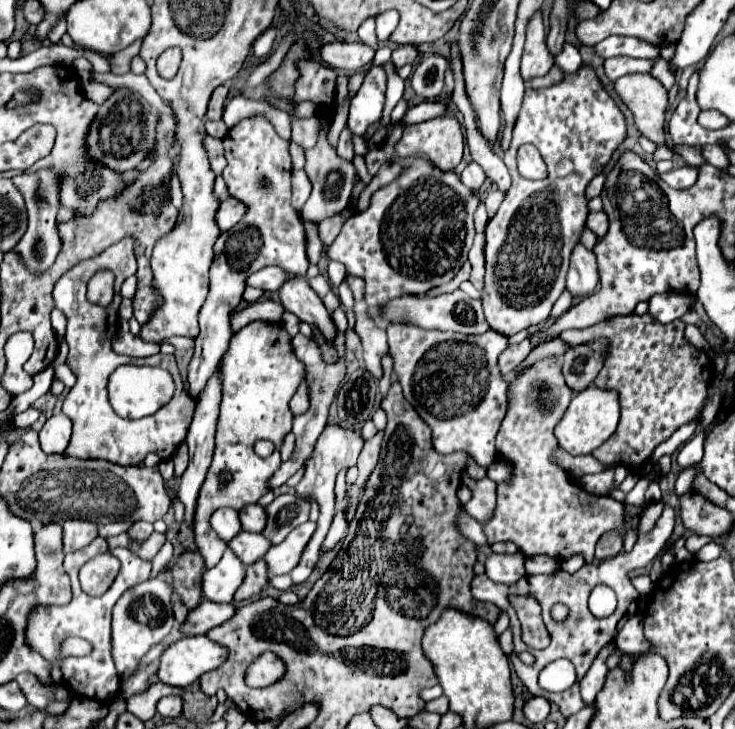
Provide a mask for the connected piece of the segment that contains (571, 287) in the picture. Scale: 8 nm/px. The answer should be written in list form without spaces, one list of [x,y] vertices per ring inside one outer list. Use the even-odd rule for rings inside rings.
[[[577,244],[571,252],[571,264],[567,274],[567,290],[573,296],[591,294],[597,286],[599,270],[595,262],[595,254],[587,250],[583,244]]]

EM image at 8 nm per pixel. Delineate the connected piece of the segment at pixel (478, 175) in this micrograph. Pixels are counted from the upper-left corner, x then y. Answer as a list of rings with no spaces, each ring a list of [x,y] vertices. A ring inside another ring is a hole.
[[[477,162],[467,164],[467,168],[461,172],[461,182],[469,188],[469,190],[479,190],[485,182],[485,174],[481,170],[481,166]]]

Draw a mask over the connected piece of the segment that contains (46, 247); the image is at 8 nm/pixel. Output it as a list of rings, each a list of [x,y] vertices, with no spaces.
[[[39,170],[35,174],[21,174],[15,176],[13,184],[17,186],[17,190],[23,194],[25,198],[25,206],[27,206],[27,214],[29,214],[29,228],[23,234],[23,238],[19,240],[19,244],[15,246],[15,254],[21,258],[21,262],[25,264],[25,268],[35,274],[41,276],[45,270],[49,270],[61,250],[61,236],[57,232],[57,212],[61,208],[59,202],[59,174],[55,174],[53,170]]]

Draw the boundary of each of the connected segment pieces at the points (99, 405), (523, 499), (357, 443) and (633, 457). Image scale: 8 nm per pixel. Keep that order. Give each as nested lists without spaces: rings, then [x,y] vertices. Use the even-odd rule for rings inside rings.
[[[123,238],[121,242],[103,250],[99,256],[83,260],[77,266],[73,266],[55,284],[55,290],[53,290],[55,308],[63,310],[67,316],[67,334],[65,334],[65,340],[69,344],[67,366],[77,374],[77,384],[67,392],[65,402],[63,402],[63,414],[73,422],[73,436],[71,436],[67,450],[63,452],[65,456],[85,458],[85,460],[101,458],[101,460],[111,460],[121,466],[135,466],[135,464],[141,464],[149,452],[155,452],[163,460],[169,460],[175,454],[177,446],[187,438],[195,402],[193,402],[193,398],[189,398],[189,392],[183,386],[183,380],[181,380],[177,364],[175,364],[175,356],[165,356],[159,352],[159,354],[145,358],[133,358],[119,356],[111,348],[111,338],[117,332],[117,308],[121,302],[119,288],[121,288],[123,280],[127,276],[133,276],[135,272],[137,272],[137,262],[133,258],[133,238]],[[101,268],[109,268],[115,272],[115,298],[111,300],[109,306],[89,304],[89,300],[85,296],[89,278]],[[121,364],[159,366],[159,368],[169,370],[175,380],[175,394],[173,394],[171,402],[165,404],[155,414],[141,418],[141,420],[119,418],[113,412],[109,398],[107,398],[107,378]]]
[[[543,358],[509,384],[509,408],[497,434],[497,452],[513,466],[513,474],[509,482],[497,486],[495,512],[483,524],[489,544],[511,540],[525,556],[547,554],[567,560],[583,554],[591,562],[595,544],[605,530],[617,530],[625,536],[625,506],[609,496],[585,492],[551,458],[557,448],[553,428],[571,398],[573,390],[565,386],[557,358]]]
[[[331,422],[325,426],[325,430],[321,432],[321,436],[317,438],[315,442],[315,448],[311,452],[311,456],[305,460],[305,474],[301,478],[301,482],[295,486],[295,492],[307,500],[317,500],[319,504],[319,518],[317,518],[317,530],[313,532],[309,544],[305,546],[303,550],[303,556],[299,560],[299,564],[293,568],[291,572],[291,578],[293,578],[293,584],[301,584],[309,578],[309,574],[313,572],[317,560],[319,560],[319,550],[321,550],[321,542],[325,540],[327,532],[329,532],[329,526],[333,522],[333,516],[335,516],[335,478],[337,474],[343,470],[343,468],[351,468],[357,464],[357,458],[363,450],[363,436],[361,436],[361,430],[355,430],[355,428],[345,428],[337,422]]]
[[[627,314],[615,316],[613,322],[599,322],[583,330],[565,330],[559,336],[569,348],[595,342],[597,338],[609,340],[603,370],[593,382],[597,388],[617,390],[621,406],[621,422],[613,438],[593,452],[605,470],[625,466],[631,472],[641,472],[641,466],[649,462],[653,450],[679,426],[697,418],[703,408],[707,388],[713,380],[711,358],[699,350],[697,360],[697,348],[685,342],[683,330],[685,324],[681,320],[659,324],[655,318],[649,318],[649,314]]]

